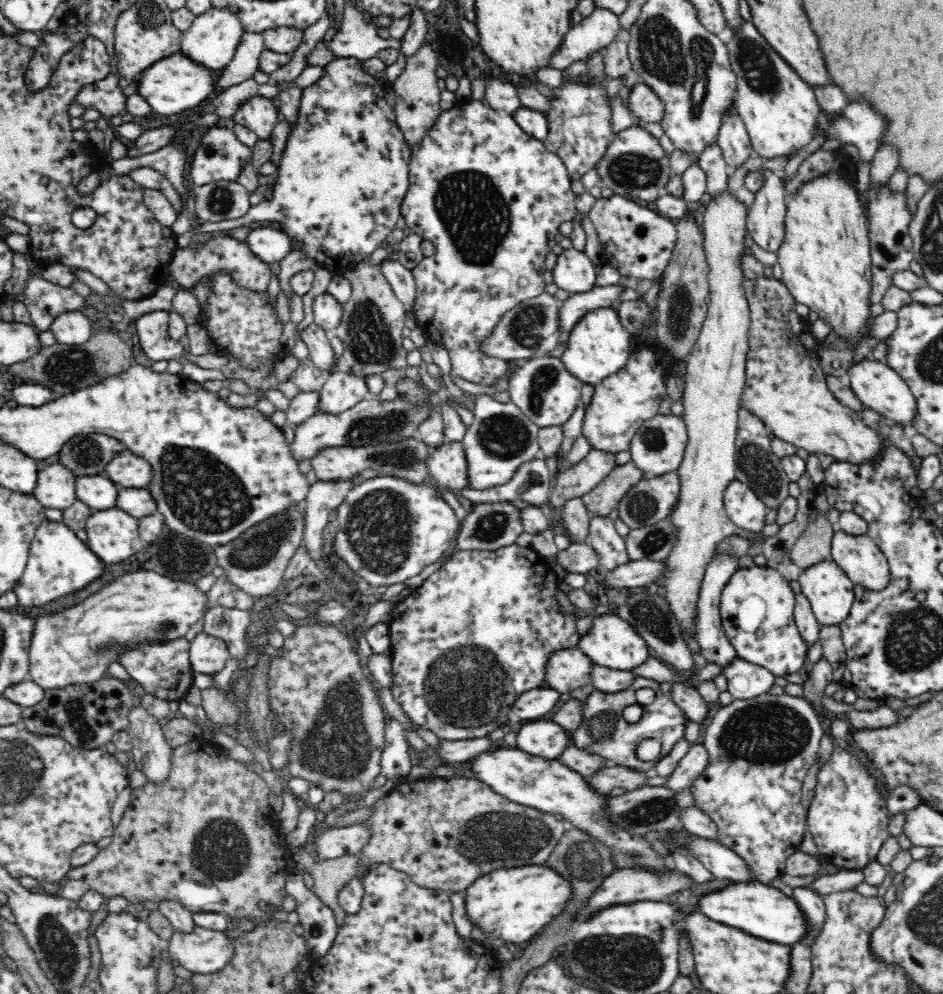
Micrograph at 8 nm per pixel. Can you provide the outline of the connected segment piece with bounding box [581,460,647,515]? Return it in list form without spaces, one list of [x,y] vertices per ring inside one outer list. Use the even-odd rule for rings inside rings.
[[[631,460],[613,468],[612,472],[609,472],[590,492],[583,494],[581,499],[590,514],[608,515],[618,506],[624,495],[646,477],[645,472],[636,467],[636,463]]]

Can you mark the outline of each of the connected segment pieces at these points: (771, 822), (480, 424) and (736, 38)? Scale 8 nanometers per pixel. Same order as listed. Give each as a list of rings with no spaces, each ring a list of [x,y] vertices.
[[[766,693],[762,694],[762,696],[751,698],[750,700],[733,699],[730,704],[723,707],[716,707],[713,710],[711,723],[708,724],[705,730],[704,740],[702,742],[706,749],[708,749],[708,753],[710,753],[710,764],[706,767],[704,774],[692,784],[694,797],[696,797],[696,808],[702,810],[710,819],[716,822],[718,832],[720,833],[718,842],[728,846],[736,854],[743,856],[748,861],[748,865],[752,867],[752,873],[756,876],[756,880],[762,884],[771,884],[772,880],[778,876],[782,876],[785,872],[786,859],[800,848],[804,831],[807,830],[807,814],[800,799],[802,796],[802,782],[804,782],[804,777],[809,768],[819,756],[819,746],[823,732],[818,715],[814,712],[810,704],[806,702],[806,699],[802,697]]]
[[[487,394],[472,395],[470,399],[474,402],[473,421],[466,428],[462,440],[468,461],[470,488],[495,488],[510,482],[510,478],[526,462],[550,461],[540,448],[540,427],[524,415],[512,401],[503,404]]]
[[[744,20],[742,30],[732,33],[733,36],[727,43],[727,50],[729,62],[737,77],[734,99],[737,112],[747,129],[752,148],[758,156],[768,158],[768,160],[776,160],[776,158],[792,160],[816,138],[816,134],[819,132],[821,108],[817,103],[814,88],[808,87],[808,84],[805,84],[796,75],[796,72],[784,63],[780,54],[770,47],[770,44],[766,42],[766,39],[751,21]]]

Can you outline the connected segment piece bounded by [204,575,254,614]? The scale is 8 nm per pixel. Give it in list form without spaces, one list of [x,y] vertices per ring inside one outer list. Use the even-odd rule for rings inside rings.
[[[220,576],[216,584],[206,593],[208,596],[208,604],[204,614],[212,608],[212,606],[224,606],[227,608],[236,608],[239,610],[249,610],[254,606],[254,598],[244,592],[234,582],[229,582],[228,576]]]

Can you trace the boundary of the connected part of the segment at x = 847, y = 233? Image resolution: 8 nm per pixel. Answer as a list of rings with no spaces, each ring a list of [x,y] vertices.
[[[841,169],[828,172],[806,184],[788,200],[784,242],[778,250],[778,262],[782,268],[782,282],[791,292],[795,302],[805,304],[820,320],[832,328],[831,334],[841,345],[848,344],[852,352],[860,348],[860,342],[874,338],[872,316],[872,253],[869,243],[867,220],[858,201],[856,190]]]

